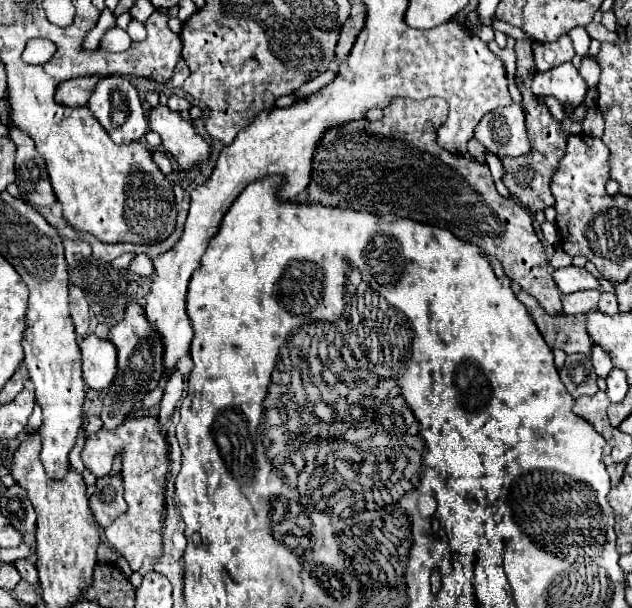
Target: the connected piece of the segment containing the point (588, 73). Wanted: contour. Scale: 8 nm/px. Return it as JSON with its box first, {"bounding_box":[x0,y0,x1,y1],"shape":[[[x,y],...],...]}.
{"bounding_box":[579,58,599,88],"shape":[[[583,58],[583,64],[581,64],[579,72],[581,72],[581,78],[585,80],[587,88],[597,86],[597,82],[599,82],[599,66],[597,66],[597,62],[593,58]]]}

